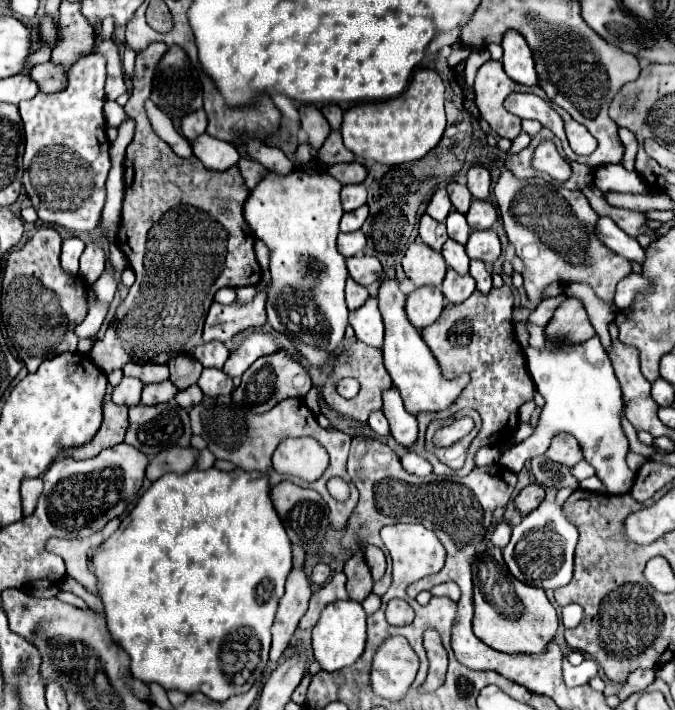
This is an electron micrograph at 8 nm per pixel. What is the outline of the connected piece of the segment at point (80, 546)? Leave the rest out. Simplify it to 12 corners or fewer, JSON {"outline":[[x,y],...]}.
{"outline":[[112,519],[82,539],[48,539],[46,549],[64,559],[66,573],[98,595],[88,571],[88,549],[118,529]]}

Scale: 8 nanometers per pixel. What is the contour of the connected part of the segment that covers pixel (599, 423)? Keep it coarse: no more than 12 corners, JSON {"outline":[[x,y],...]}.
{"outline":[[600,337],[528,345],[546,405],[500,463],[520,471],[555,434],[628,493],[622,391]]}

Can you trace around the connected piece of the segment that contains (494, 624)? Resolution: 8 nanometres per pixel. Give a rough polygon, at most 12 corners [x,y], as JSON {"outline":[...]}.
{"outline":[[502,551],[474,557],[474,635],[540,653],[558,615]]}

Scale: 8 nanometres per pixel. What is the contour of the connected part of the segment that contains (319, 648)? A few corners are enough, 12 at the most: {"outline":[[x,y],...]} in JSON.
{"outline":[[360,603],[324,607],[312,629],[324,671],[358,661],[366,643]]}

